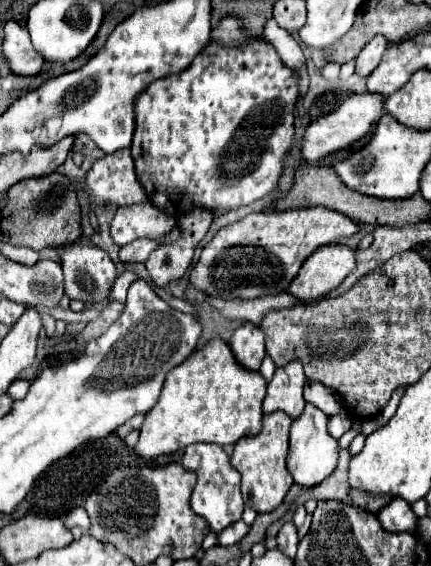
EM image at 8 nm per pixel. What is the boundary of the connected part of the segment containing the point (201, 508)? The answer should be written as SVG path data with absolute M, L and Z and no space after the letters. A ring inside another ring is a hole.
M193 444L185 450L185 454L181 458L181 466L185 470L197 474L197 484L193 488L189 504L197 516L205 518L211 532L221 532L229 524L241 520L241 514L245 510L241 490L239 490L241 476L237 474L237 470L233 470L233 466L229 464L229 456L223 452L221 446Z

